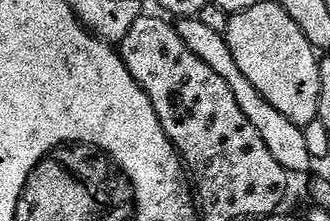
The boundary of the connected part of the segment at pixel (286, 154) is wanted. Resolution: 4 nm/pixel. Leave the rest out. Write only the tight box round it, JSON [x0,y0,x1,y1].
[175,18,314,174]

